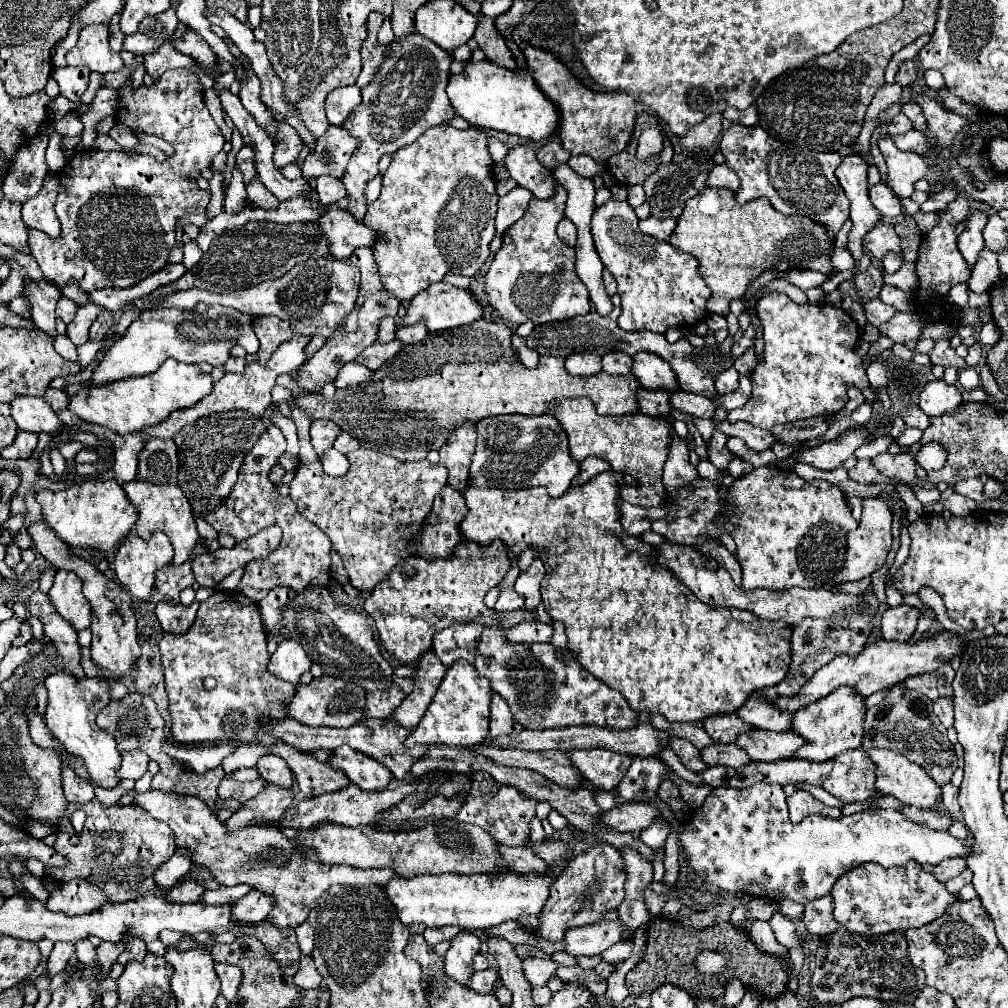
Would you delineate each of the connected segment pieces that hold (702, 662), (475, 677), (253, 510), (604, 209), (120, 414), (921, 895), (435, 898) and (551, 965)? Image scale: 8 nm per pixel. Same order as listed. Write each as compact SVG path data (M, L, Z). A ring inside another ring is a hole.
M603 472L583 486L569 488L559 498L551 498L547 494L547 488L541 488L541 486L539 488L525 488L525 490L493 490L493 488L473 490L473 488L467 488L463 492L463 496L467 500L469 512L467 512L465 520L461 522L461 532L463 532L465 538L469 538L471 542L477 542L477 544L487 544L487 542L501 538L509 546L511 554L515 554L515 556L529 546L539 550L539 556L541 556L541 560L545 560L545 568L547 568L547 576L543 578L543 586L541 586L545 610L549 612L549 616L553 620L559 620L559 622L565 624L569 648L577 654L583 668L587 668L595 678L603 680L609 688L619 690L627 698L627 702L633 706L633 710L637 710L637 712L661 712L669 722L697 722L697 720L701 722L709 716L715 716L715 714L735 712L749 698L751 692L779 684L785 678L789 664L791 664L791 626L785 620L777 620L777 622L755 620L755 622L745 624L745 622L733 620L731 612L725 610L725 608L713 608L713 606L703 604L703 602L689 602L687 596L683 594L681 580L669 568L663 568L657 562L659 552L653 546L641 542L641 538L629 536L625 530L621 530L623 528L621 522L619 522L621 512L619 512L619 504L617 504L619 484L633 486L635 482L627 474L621 476L621 474L615 474L615 472Z
M457 660L445 674L437 694L433 696L425 716L405 738L405 748L413 748L415 744L445 744L445 746L477 746L489 734L489 700L491 686L485 676L477 672L477 668L465 660Z
M275 424L267 426L267 430L259 436L253 450L245 456L241 470L239 470L239 480L235 482L233 492L215 510L205 514L205 520L217 532L229 534L235 540L245 540L273 524L277 524L283 530L281 544L275 552L271 552L265 560L253 560L251 564L245 566L245 574L239 582L239 592L255 602L261 601L271 588L278 585L302 592L313 585L327 586L331 580L329 538L315 524L305 520L297 512L293 500L287 496L281 496L267 478L269 470L277 464L277 458L283 452L285 452L285 438L281 436L281 430ZM315 552L317 552L317 560L315 560Z
M609 198L603 206L597 206L591 220L591 234L595 240L595 248L599 252L599 258L619 284L617 294L621 296L621 308L623 308L617 320L619 326L623 330L651 330L659 334L663 334L667 328L679 328L679 326L691 328L693 324L697 324L699 320L707 316L705 302L711 296L707 284L697 274L697 260L677 248L671 250L667 242L659 242L641 234L641 230L637 228L637 222L639 218L633 206L627 200L615 200L615 198Z
M169 358L153 374L119 380L119 382L105 384L105 386L93 386L85 392L79 392L77 396L71 398L69 410L85 422L101 424L125 436L125 434L141 432L145 426L155 426L167 420L169 414L175 410L195 406L211 390L213 390L211 374L201 372L201 368L195 364L185 364L185 362L177 362Z
M915 860L893 868L861 864L837 878L831 896L835 900L835 920L849 928L851 934L863 936L881 936L893 930L921 928L923 924L933 922L937 916L943 916L955 902L959 902L957 894L949 894L945 884L931 872L925 872Z
M503 872L501 876L457 876L457 874L439 874L439 876L415 876L413 880L391 878L383 888L385 896L393 902L397 918L401 924L423 924L423 926L461 926L465 930L483 930L497 926L505 920L517 920L521 914L541 912L549 886L553 884L551 876L533 876L533 874L515 874Z
M541 958L523 960L523 972L525 972L525 978L531 982L531 986L547 986L547 982L557 976L559 966L561 964L555 962L553 958L549 958L549 960L541 960Z

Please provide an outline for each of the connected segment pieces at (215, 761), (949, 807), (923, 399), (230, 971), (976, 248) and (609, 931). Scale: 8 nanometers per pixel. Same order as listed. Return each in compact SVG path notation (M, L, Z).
M165 742L163 744L163 752L178 761L191 764L192 769L198 774L204 774L220 765L222 760L233 753L235 749L235 744L191 749L185 746L174 747L171 742Z
M949 782L943 786L943 808L949 814L959 814L959 802L957 802L957 788Z
M943 380L929 382L919 394L919 408L927 416L943 416L945 412L953 412L961 402L961 392Z
M215 964L215 972L221 980L221 994L227 1002L231 1002L237 996L239 984L241 984L241 968L231 964Z
M971 212L971 218L965 222L965 230L963 234L957 238L957 248L963 254L963 258L967 260L969 268L975 266L979 252L983 250L983 236L981 236L981 228L985 228L985 212Z
M621 920L613 922L597 922L589 926L579 926L579 928L569 928L565 932L565 942L567 942L567 952L571 956L597 956L605 952L609 946L619 942L629 930Z

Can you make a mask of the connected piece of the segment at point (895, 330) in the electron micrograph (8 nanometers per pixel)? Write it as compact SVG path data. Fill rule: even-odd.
M897 312L889 322L879 326L881 334L887 334L893 342L919 342L921 340L921 320L917 314Z

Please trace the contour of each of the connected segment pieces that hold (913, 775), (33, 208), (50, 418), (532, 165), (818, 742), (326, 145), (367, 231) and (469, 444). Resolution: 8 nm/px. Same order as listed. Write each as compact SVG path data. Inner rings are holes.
M869 750L869 758L877 764L877 782L875 786L881 790L881 794L893 794L907 806L917 806L925 810L937 810L941 806L941 786L933 782L931 776L919 766L909 762L905 756L899 752L889 752L889 750Z
M49 174L45 178L41 192L35 198L31 198L29 202L23 204L23 222L29 228L41 230L49 236L59 236L61 226L59 226L57 214L53 210L57 188L59 188L59 180L53 174Z
M21 396L21 400L13 400L11 418L21 430L35 434L55 432L63 428L63 422L55 414L55 410L43 398L35 396Z
M515 146L505 156L505 168L509 176L535 198L549 198L555 192L555 178L551 170L543 168L537 154L529 146Z
M845 686L837 688L835 692L827 694L825 698L809 706L799 708L793 714L793 732L797 732L805 740L805 744L799 748L799 752L795 752L795 758L825 762L849 748L859 748L863 736L863 718L865 718L863 698Z
M329 126L327 132L317 140L315 152L309 154L307 160L303 162L301 166L303 176L307 180L325 174L333 178L341 178L353 148L357 148L357 140L353 140L353 136L345 132L345 128Z
M335 204L323 206L319 224L329 242L331 256L337 260L349 258L359 246L375 244L375 232L363 222L357 222L351 212L345 212Z
M465 422L463 426L455 428L447 442L439 448L441 454L441 464L447 466L449 478L447 484L451 484L457 490L467 488L469 482L469 466L471 466L471 456L475 450L475 424Z

